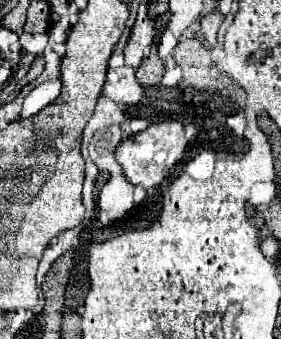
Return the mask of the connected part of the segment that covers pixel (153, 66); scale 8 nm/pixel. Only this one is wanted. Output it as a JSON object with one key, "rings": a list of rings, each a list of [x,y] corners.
{"rings":[[[148,57],[140,63],[140,67],[136,69],[136,79],[140,85],[144,87],[152,87],[158,85],[164,77],[164,63],[160,57]]]}

